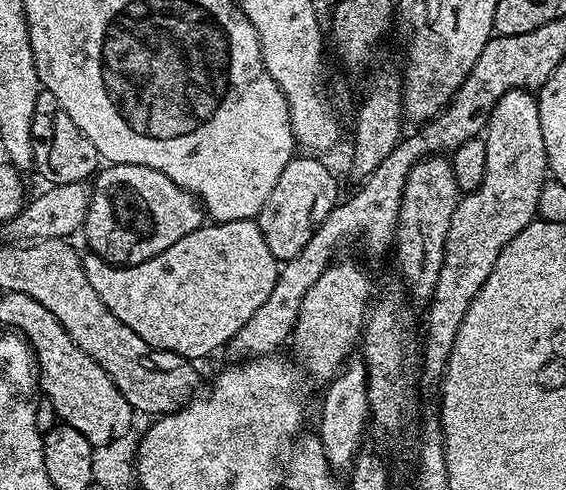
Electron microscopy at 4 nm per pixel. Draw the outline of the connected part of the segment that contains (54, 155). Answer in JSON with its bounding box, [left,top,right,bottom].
[32,91,100,185]

